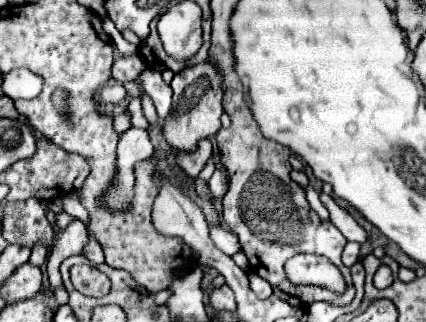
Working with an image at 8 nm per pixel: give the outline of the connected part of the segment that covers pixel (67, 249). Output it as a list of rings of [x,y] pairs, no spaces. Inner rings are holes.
[[[74,220],[72,224],[68,224],[64,228],[62,234],[58,234],[58,240],[48,256],[48,278],[50,278],[50,286],[58,288],[62,286],[62,278],[60,278],[60,264],[74,254],[82,254],[84,246],[88,244],[88,232],[86,226],[80,220]]]

